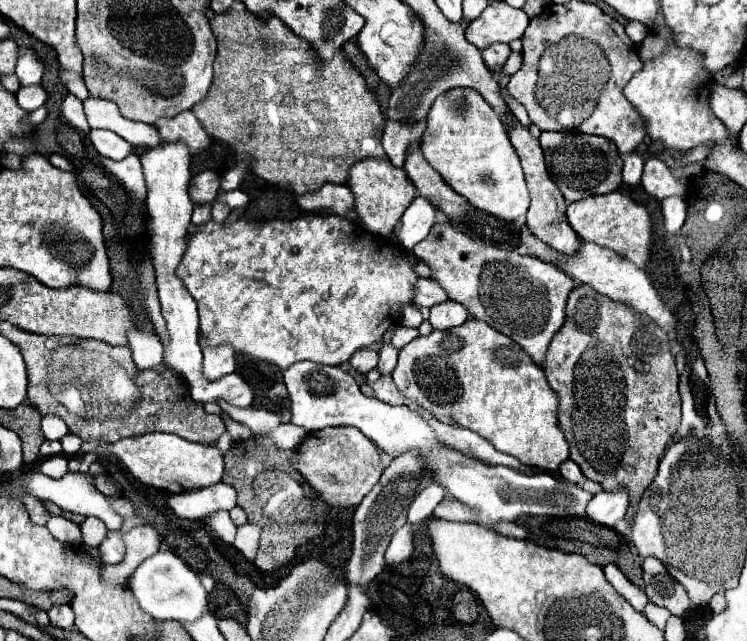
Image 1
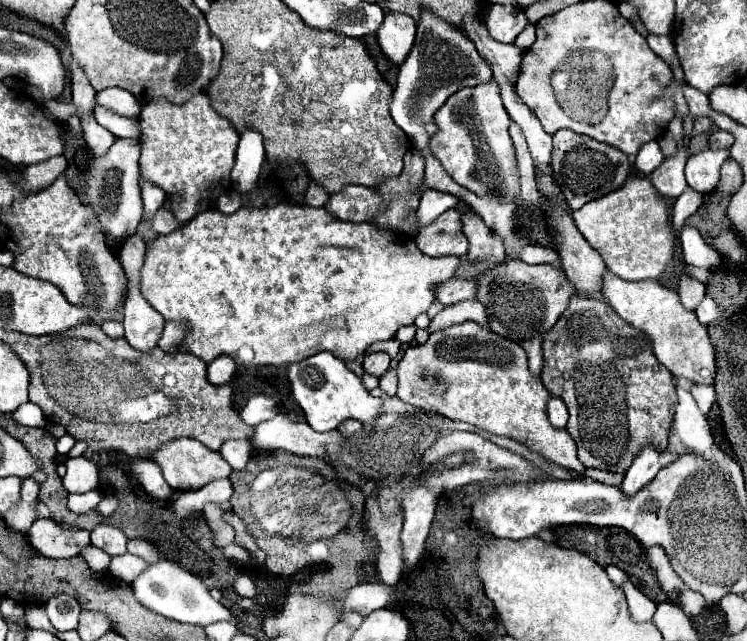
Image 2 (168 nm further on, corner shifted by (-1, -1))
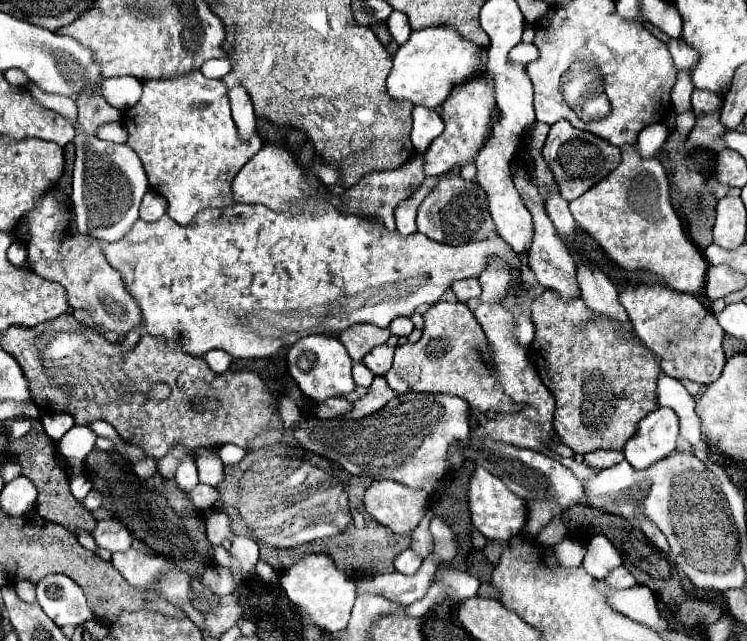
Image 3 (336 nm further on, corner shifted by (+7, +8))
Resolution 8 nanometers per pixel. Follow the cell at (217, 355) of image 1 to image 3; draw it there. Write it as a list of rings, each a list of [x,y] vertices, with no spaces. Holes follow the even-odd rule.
[[[210,350],[210,352],[204,356],[204,360],[208,362],[208,366],[210,366],[216,374],[222,374],[222,372],[228,370],[228,366],[230,366],[230,362],[232,362],[232,356],[226,354],[226,352],[222,352],[222,350]]]

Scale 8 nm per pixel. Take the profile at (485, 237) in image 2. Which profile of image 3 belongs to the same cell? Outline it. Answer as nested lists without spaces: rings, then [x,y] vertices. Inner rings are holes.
[[[490,258],[486,268],[480,272],[478,282],[482,286],[482,300],[484,302],[500,302],[508,288],[510,288],[510,270],[506,270],[506,264],[498,258]]]

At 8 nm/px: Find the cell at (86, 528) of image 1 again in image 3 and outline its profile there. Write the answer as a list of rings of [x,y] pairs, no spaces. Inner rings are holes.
[[[100,520],[92,532],[92,538],[100,548],[106,548],[110,552],[122,552],[132,546],[132,534],[130,530],[118,522],[118,520]]]

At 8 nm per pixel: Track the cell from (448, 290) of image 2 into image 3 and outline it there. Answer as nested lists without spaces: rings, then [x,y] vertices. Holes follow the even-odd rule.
[[[476,278],[456,280],[456,282],[452,282],[450,290],[458,296],[460,302],[466,302],[468,298],[476,298],[476,296],[480,296],[480,292],[482,292],[482,290],[480,290],[480,284],[478,284]]]

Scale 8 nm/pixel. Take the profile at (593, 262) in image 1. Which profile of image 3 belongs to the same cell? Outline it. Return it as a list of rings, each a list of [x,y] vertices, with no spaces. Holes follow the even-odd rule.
[[[640,284],[638,288],[620,290],[618,300],[628,312],[634,332],[638,334],[642,344],[656,354],[658,364],[666,374],[678,380],[688,378],[698,384],[712,384],[714,380],[718,380],[726,364],[722,350],[726,332],[722,332],[714,314],[702,308],[698,298],[672,290],[664,284]]]

